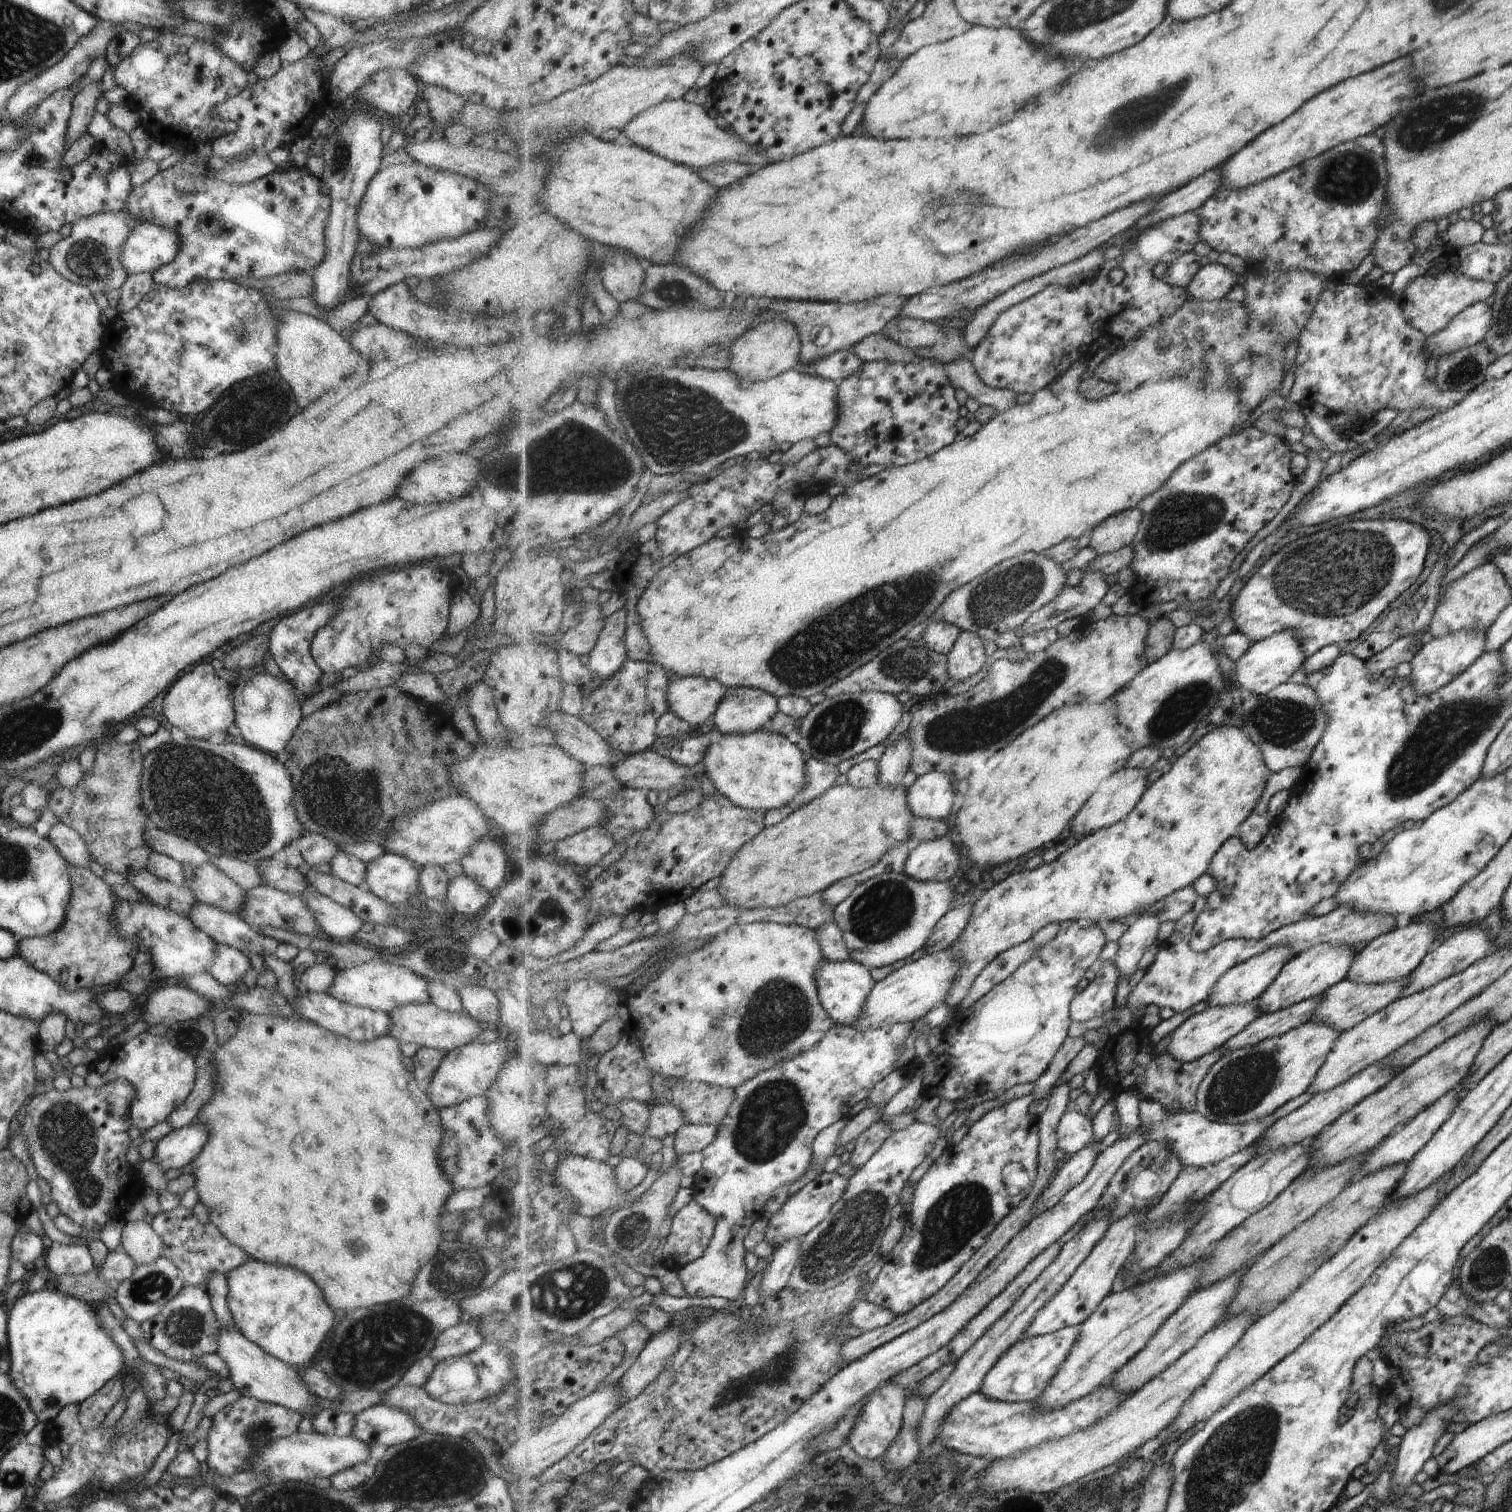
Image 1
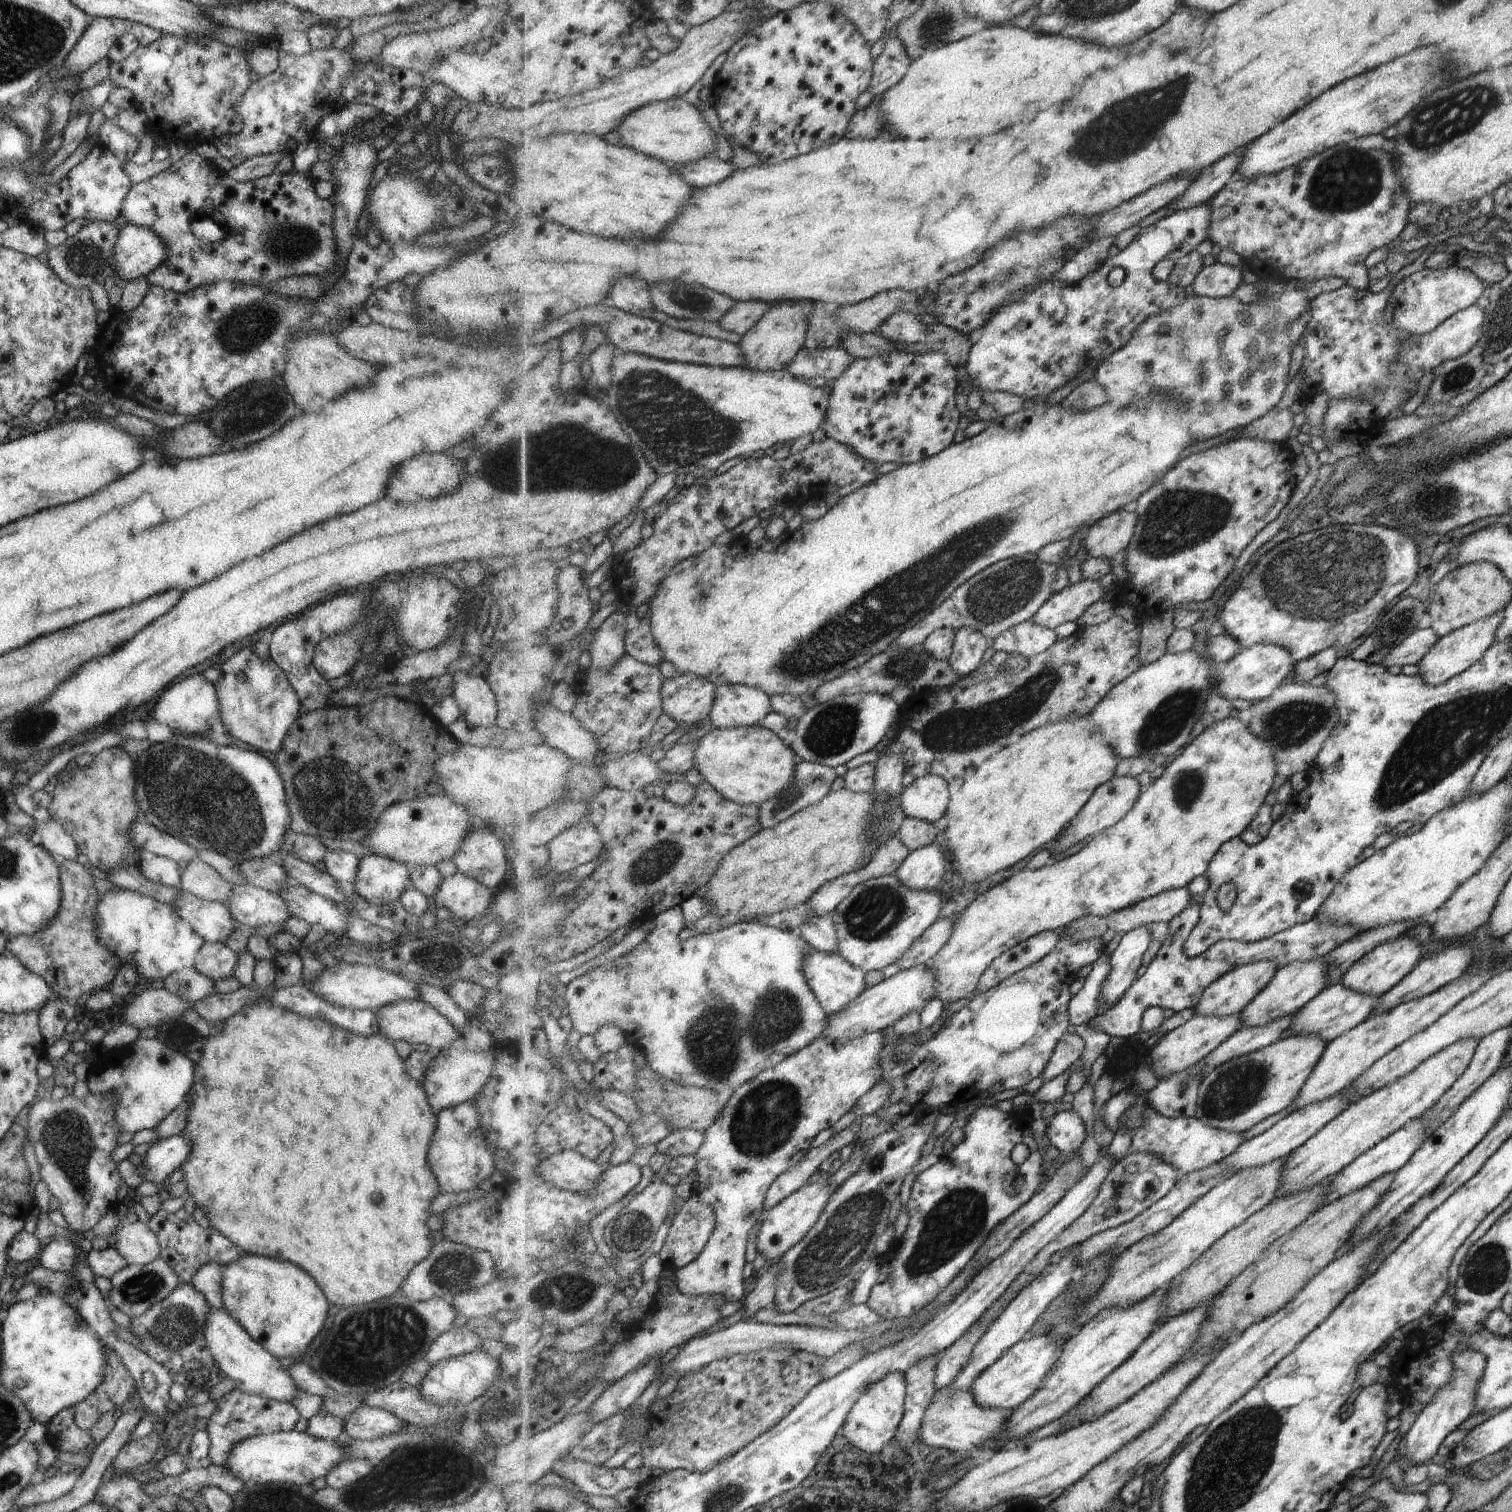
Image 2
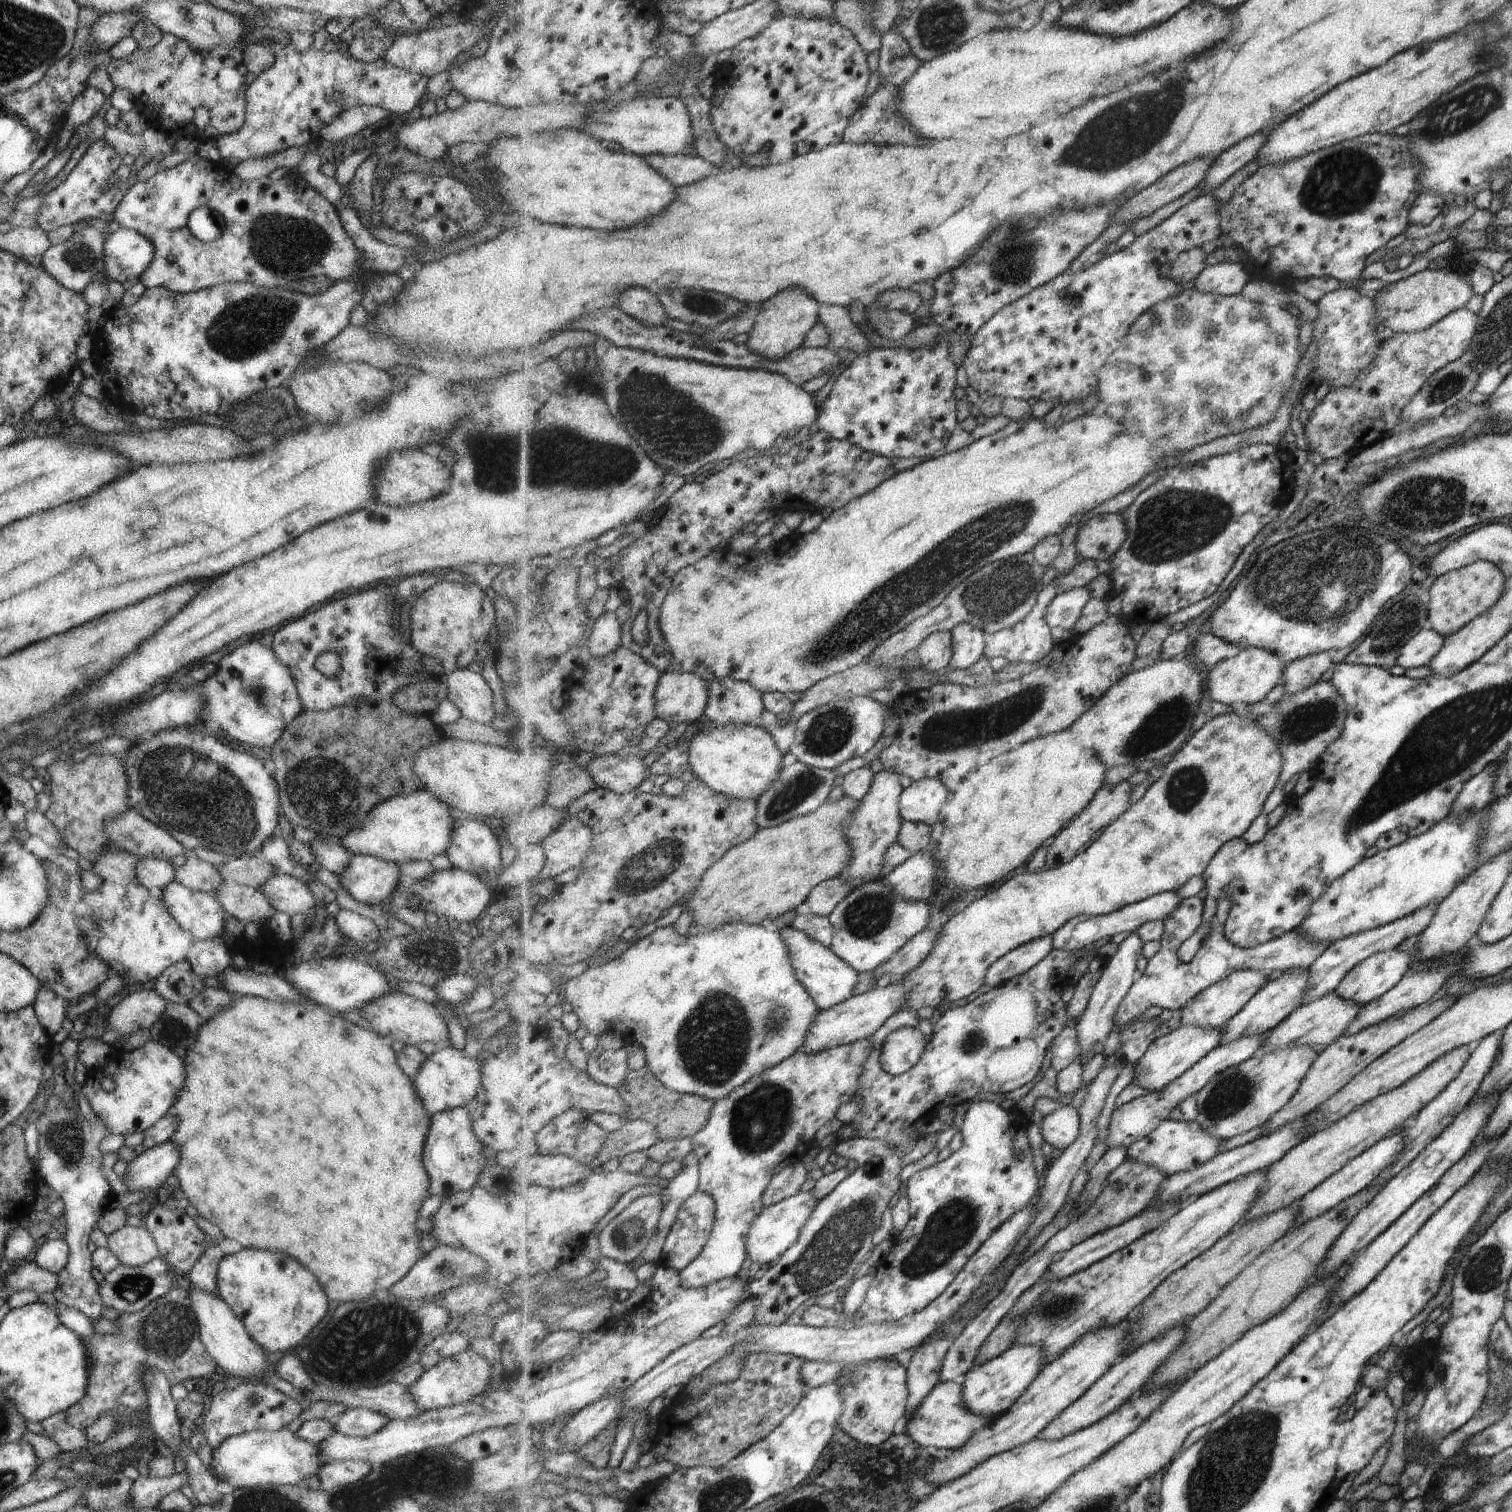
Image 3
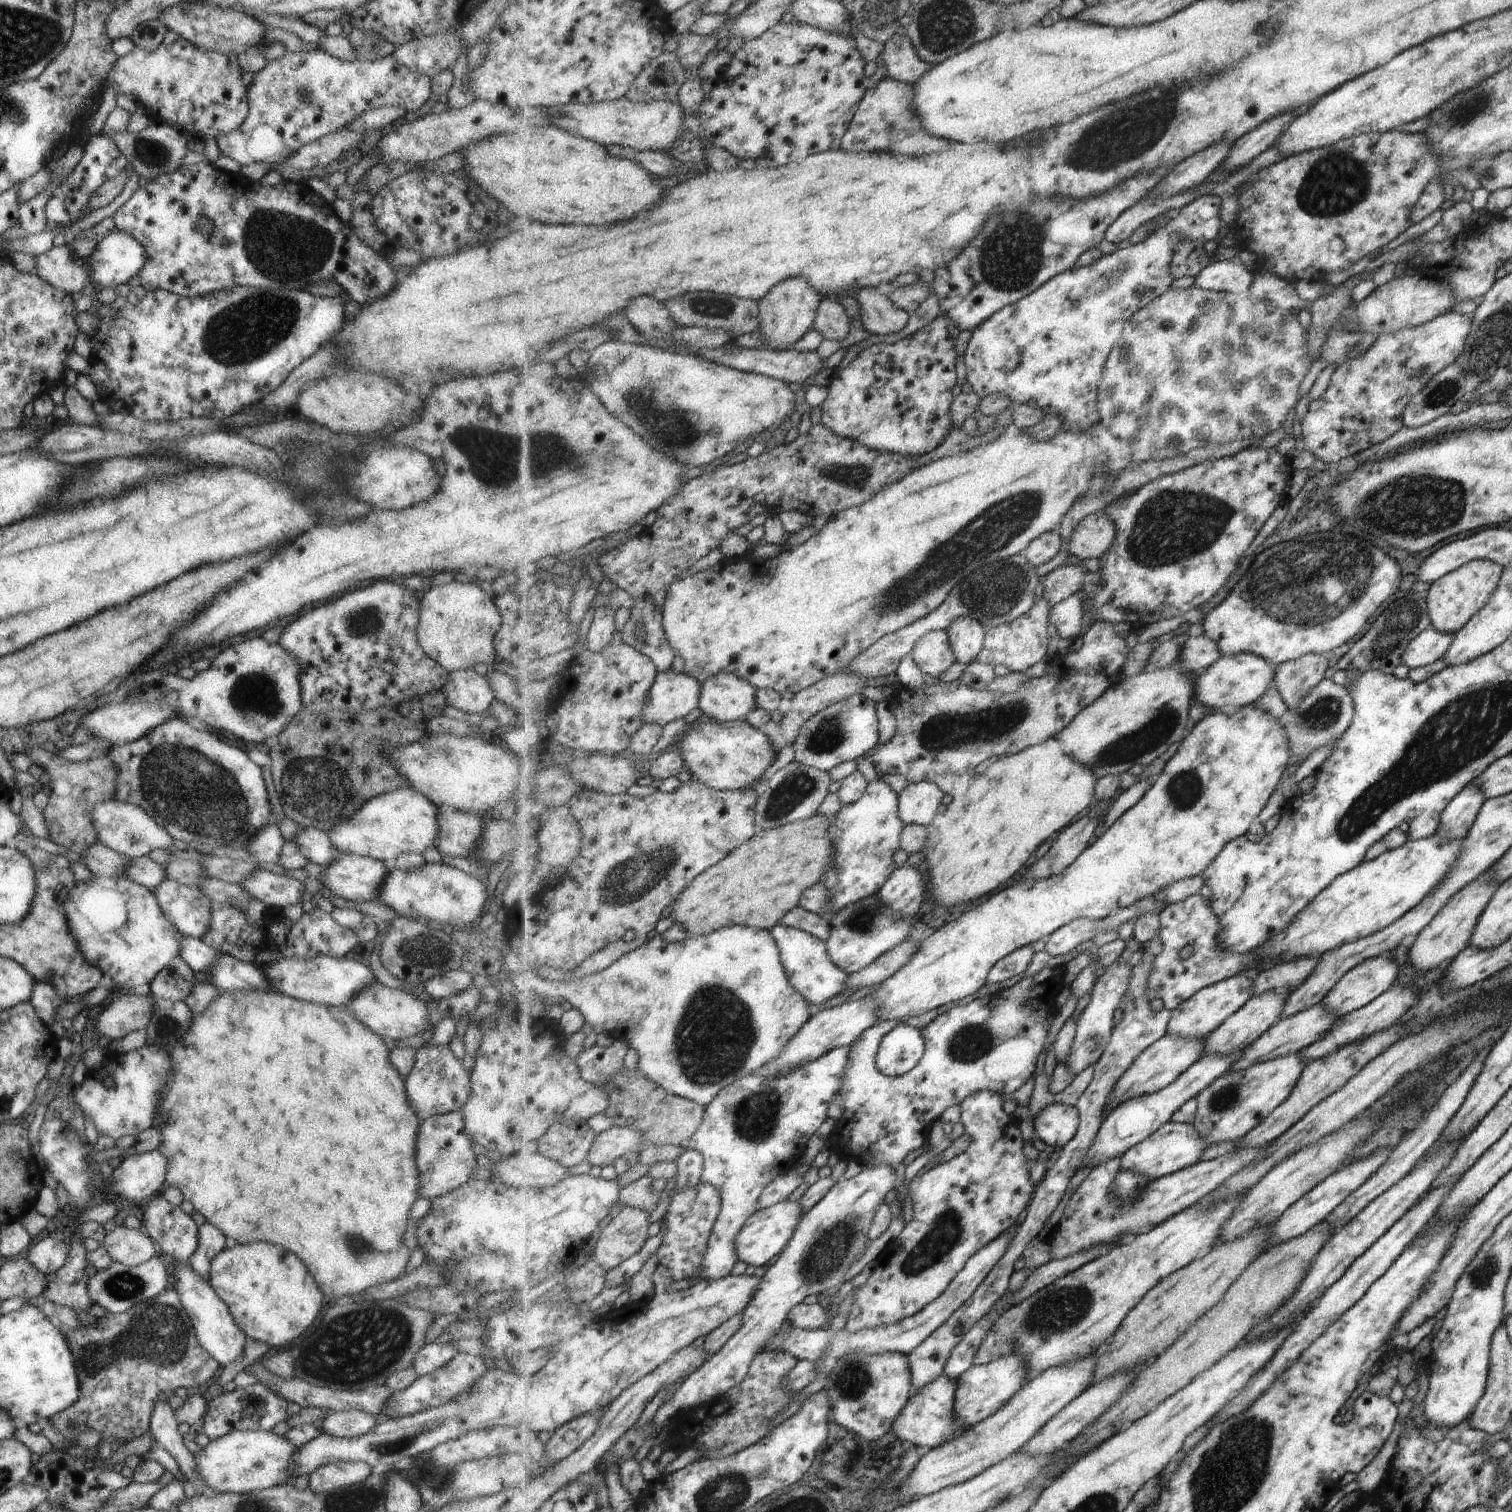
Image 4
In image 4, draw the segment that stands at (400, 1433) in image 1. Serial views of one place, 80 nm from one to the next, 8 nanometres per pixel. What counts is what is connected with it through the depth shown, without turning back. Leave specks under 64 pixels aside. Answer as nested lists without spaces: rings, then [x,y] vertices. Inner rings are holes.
[[[340,1410],[329,1411],[326,1417],[313,1424],[321,1433],[334,1437],[356,1437],[365,1434],[377,1421],[378,1417],[372,1417],[365,1411]]]

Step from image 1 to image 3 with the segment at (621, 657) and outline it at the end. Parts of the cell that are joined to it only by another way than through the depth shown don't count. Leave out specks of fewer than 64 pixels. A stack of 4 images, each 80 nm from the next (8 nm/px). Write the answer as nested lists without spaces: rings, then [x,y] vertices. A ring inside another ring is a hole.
[[[615,611],[601,614],[593,624],[587,646],[591,656],[605,658],[610,652],[622,646],[623,631]]]

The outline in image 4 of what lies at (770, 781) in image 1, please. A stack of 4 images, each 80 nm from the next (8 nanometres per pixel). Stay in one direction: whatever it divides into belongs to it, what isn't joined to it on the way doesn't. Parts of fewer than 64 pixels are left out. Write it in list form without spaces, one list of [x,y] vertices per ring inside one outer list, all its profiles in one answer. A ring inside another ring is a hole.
[[[744,720],[697,722],[678,747],[693,778],[720,791],[742,791],[759,784],[776,758],[769,737]]]

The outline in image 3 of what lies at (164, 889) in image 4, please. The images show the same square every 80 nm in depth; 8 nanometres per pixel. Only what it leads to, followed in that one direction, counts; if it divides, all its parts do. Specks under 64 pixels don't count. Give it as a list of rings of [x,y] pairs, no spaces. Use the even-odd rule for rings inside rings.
[[[175,879],[161,888],[166,912],[195,940],[212,939],[223,932],[226,914],[213,896],[192,891]]]

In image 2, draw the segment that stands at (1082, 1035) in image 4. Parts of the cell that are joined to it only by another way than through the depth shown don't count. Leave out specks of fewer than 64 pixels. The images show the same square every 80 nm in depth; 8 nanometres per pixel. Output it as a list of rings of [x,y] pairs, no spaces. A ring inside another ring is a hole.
[[[1138,927],[1123,935],[1119,946],[1112,952],[1111,970],[1103,982],[1098,996],[1098,1016],[1110,1011],[1134,985],[1137,970],[1151,944],[1151,934],[1145,927]]]

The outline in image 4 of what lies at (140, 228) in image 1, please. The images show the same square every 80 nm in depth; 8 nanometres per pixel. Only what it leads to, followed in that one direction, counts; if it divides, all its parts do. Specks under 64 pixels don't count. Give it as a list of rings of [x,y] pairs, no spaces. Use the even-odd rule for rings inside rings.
[[[113,230],[107,232],[102,239],[97,240],[90,257],[88,258],[87,284],[93,285],[93,292],[102,288],[114,288],[117,284],[127,282],[131,276],[137,274],[145,262],[143,247],[128,234]]]

